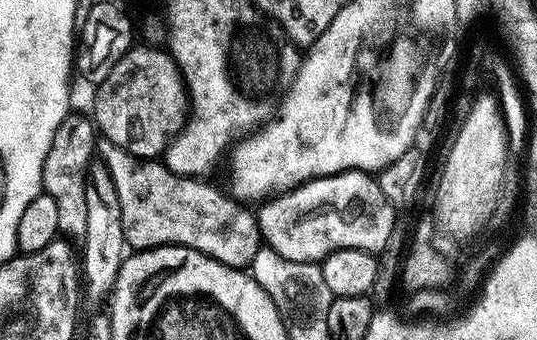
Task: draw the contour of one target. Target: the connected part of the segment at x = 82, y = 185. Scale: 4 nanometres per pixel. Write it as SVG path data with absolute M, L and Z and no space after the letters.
M68 114L61 126L57 126L57 134L53 134L53 146L49 146L49 154L45 154L43 163L43 191L51 195L53 202L57 202L59 231L67 238L82 238L85 234L87 170L97 152L97 129L92 117L75 115Z

